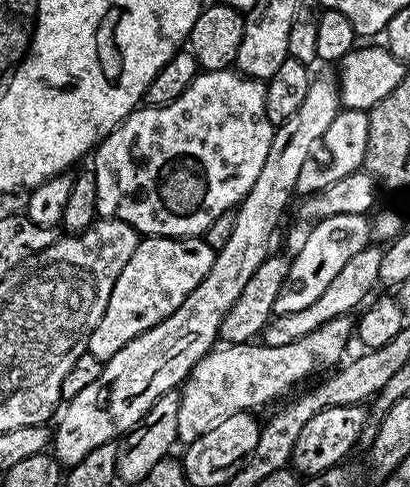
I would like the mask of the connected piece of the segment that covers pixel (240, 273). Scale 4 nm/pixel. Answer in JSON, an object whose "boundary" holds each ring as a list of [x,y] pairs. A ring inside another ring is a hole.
{"boundary":[[[316,73],[309,84],[309,92],[305,92],[305,101],[302,102],[301,108],[297,108],[297,112],[293,112],[289,120],[275,127],[273,144],[269,144],[269,156],[265,156],[265,165],[262,166],[261,173],[253,183],[253,188],[243,197],[243,201],[234,211],[233,233],[230,234],[229,241],[225,243],[225,248],[216,250],[213,268],[209,268],[205,280],[201,280],[201,284],[197,284],[197,288],[193,288],[193,292],[185,296],[177,312],[161,320],[161,324],[141,332],[141,336],[129,340],[129,344],[125,344],[125,348],[121,348],[117,356],[104,362],[101,376],[97,376],[93,384],[87,385],[79,395],[73,396],[73,400],[69,400],[62,407],[63,415],[61,410],[58,415],[59,423],[57,418],[53,426],[53,455],[61,467],[70,468],[81,464],[81,460],[85,460],[85,456],[89,456],[93,448],[101,448],[101,444],[122,439],[123,435],[128,434],[147,415],[149,408],[157,404],[161,395],[182,387],[189,372],[197,364],[197,360],[204,358],[213,349],[219,338],[221,320],[225,320],[229,308],[237,304],[245,284],[249,284],[249,280],[253,277],[253,272],[257,272],[257,268],[261,268],[261,264],[272,253],[271,237],[274,236],[275,229],[278,228],[279,221],[282,220],[283,213],[291,202],[291,197],[296,197],[297,176],[301,176],[301,168],[305,168],[305,164],[312,161],[314,154],[311,153],[322,143],[329,124],[333,124],[340,109],[339,84],[336,75]]]}

